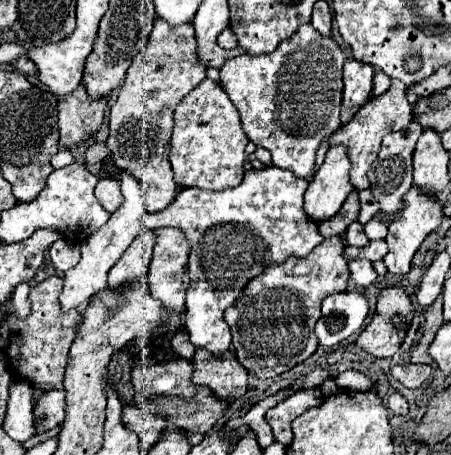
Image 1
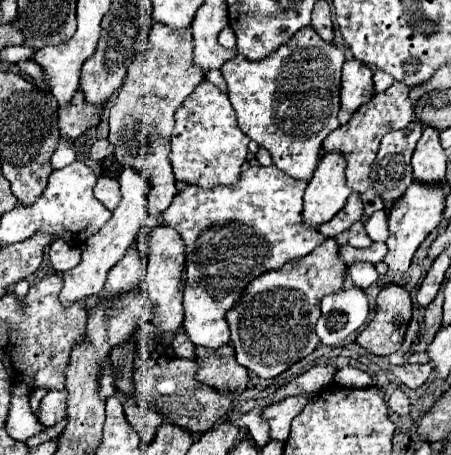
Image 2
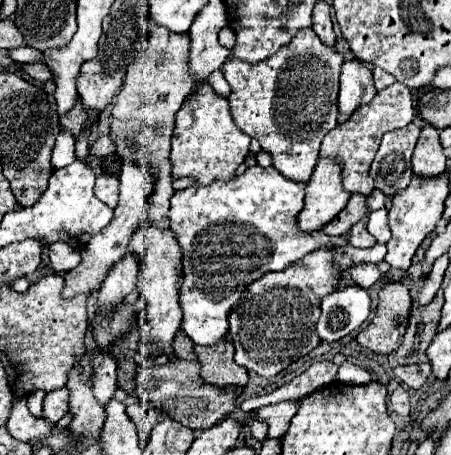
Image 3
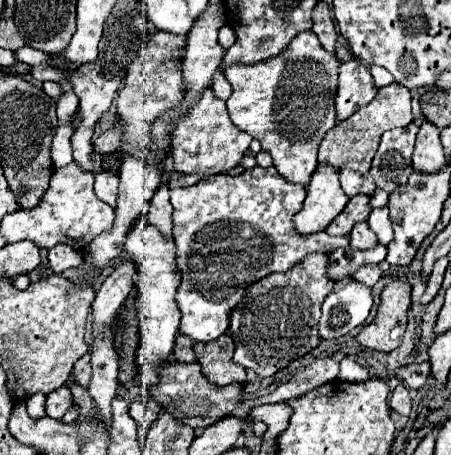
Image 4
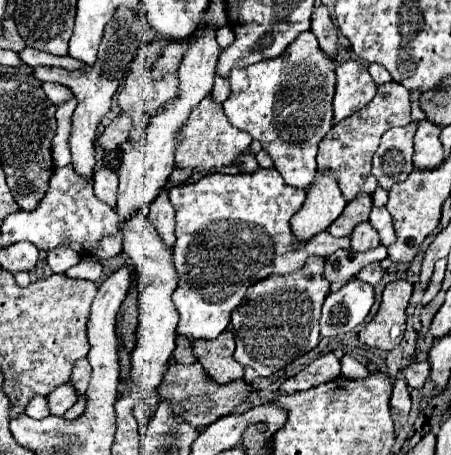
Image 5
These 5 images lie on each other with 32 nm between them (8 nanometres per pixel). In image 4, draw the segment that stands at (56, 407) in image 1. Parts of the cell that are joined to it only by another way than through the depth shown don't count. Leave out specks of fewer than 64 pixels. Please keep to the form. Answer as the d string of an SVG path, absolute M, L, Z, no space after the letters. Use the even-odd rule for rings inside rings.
M60 386L58 390L50 392L46 396L46 412L50 418L62 418L66 414L66 410L72 406L72 390L68 386Z

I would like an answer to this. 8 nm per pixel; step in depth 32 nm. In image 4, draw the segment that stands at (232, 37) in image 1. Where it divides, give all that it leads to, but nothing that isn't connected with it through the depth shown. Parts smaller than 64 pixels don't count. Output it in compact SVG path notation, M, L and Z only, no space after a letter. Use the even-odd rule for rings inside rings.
M222 26L220 30L218 30L218 42L219 44L224 47L225 49L228 49L232 44L234 44L236 40L236 35L228 26Z

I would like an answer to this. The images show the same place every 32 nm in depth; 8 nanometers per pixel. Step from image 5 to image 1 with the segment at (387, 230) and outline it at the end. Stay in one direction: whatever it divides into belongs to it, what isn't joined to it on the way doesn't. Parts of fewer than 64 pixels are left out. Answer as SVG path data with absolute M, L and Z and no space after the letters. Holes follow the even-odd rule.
M374 214L374 218L364 224L364 230L366 230L366 236L370 240L384 240L388 236L388 228L386 228L386 224L384 224L380 214L378 216Z

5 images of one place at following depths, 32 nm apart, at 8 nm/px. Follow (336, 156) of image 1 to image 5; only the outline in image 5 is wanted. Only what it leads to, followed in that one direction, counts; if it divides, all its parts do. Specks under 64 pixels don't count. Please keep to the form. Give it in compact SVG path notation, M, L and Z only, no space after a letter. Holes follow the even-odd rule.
M316 174L312 188L306 192L304 206L290 220L296 244L304 244L318 232L324 232L342 214L344 206L346 200L340 196L336 180Z

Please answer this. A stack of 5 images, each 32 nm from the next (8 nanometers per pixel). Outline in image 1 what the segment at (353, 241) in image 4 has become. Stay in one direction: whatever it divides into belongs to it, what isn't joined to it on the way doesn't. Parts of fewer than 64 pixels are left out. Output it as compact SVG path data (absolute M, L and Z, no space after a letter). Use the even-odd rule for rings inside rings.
M352 222L352 224L348 226L348 230L346 230L346 242L348 242L350 246L358 246L358 248L364 248L366 244L370 244L370 240L368 240L368 236L364 234L364 228L362 228L360 222Z

